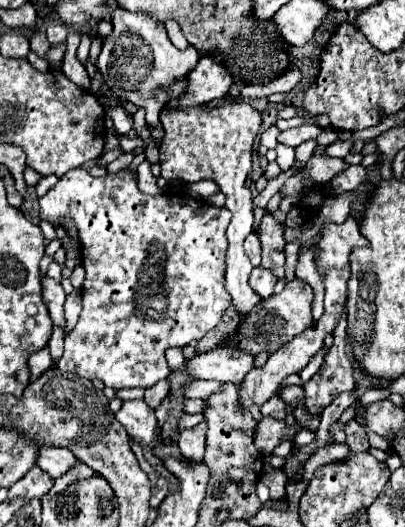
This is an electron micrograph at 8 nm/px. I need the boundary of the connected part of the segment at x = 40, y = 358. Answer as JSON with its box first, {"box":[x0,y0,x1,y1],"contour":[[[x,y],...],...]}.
{"box":[28,346,52,382],"contour":[[[48,346],[46,348],[42,348],[42,350],[38,350],[36,354],[32,354],[30,358],[28,358],[28,370],[30,370],[30,382],[34,382],[34,380],[38,380],[50,366],[52,366],[52,356],[50,356],[50,352],[48,352]]]}

